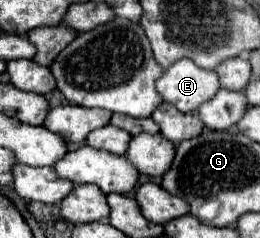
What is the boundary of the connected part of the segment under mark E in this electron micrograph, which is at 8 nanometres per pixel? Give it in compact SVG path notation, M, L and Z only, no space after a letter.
M179 60L169 66L157 82L159 94L181 112L197 112L201 104L211 100L221 88L215 70L195 66L191 60Z

